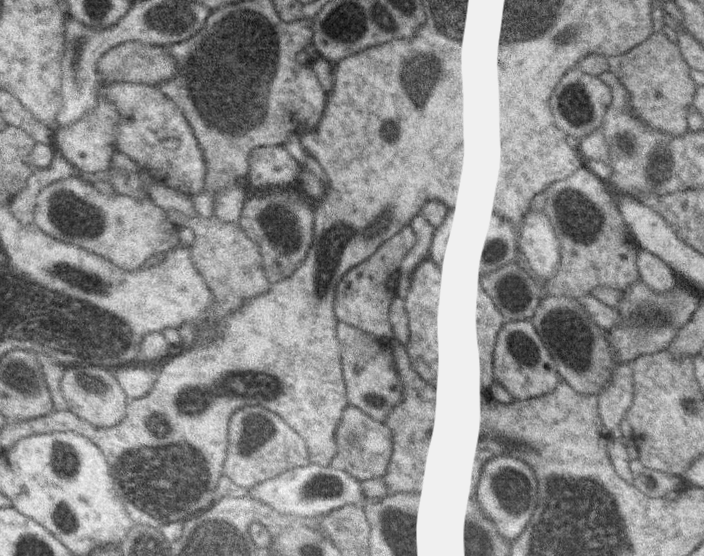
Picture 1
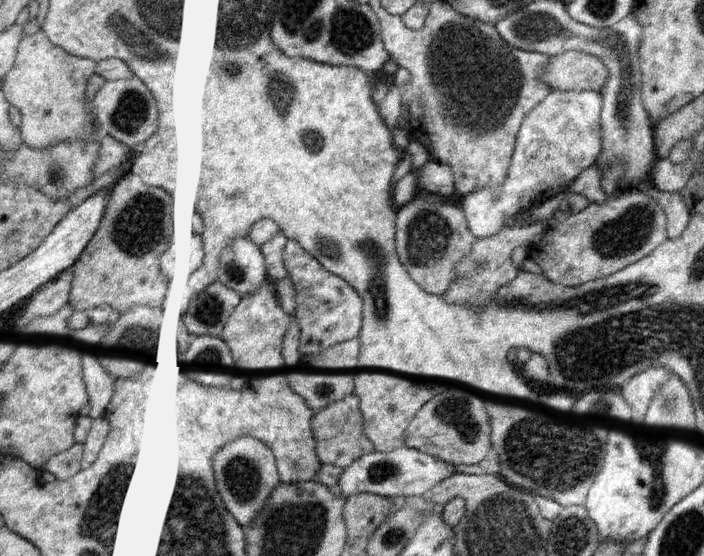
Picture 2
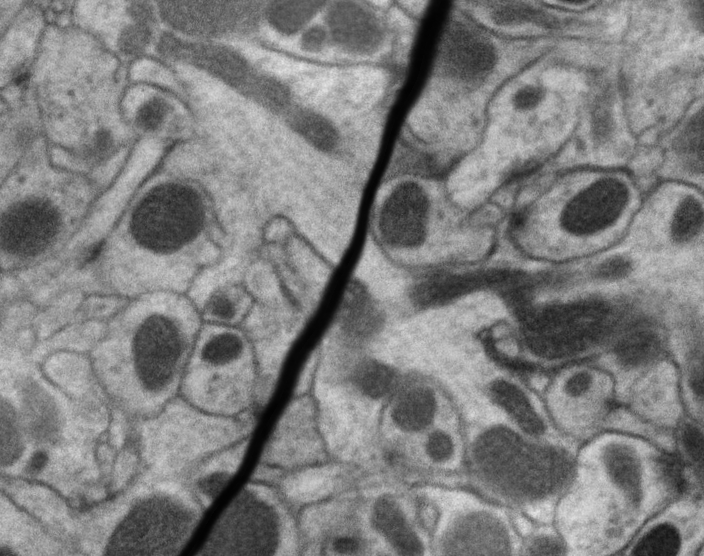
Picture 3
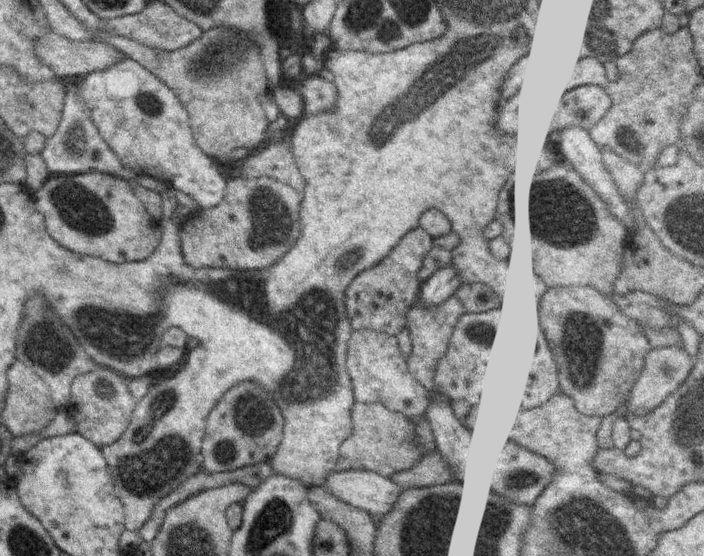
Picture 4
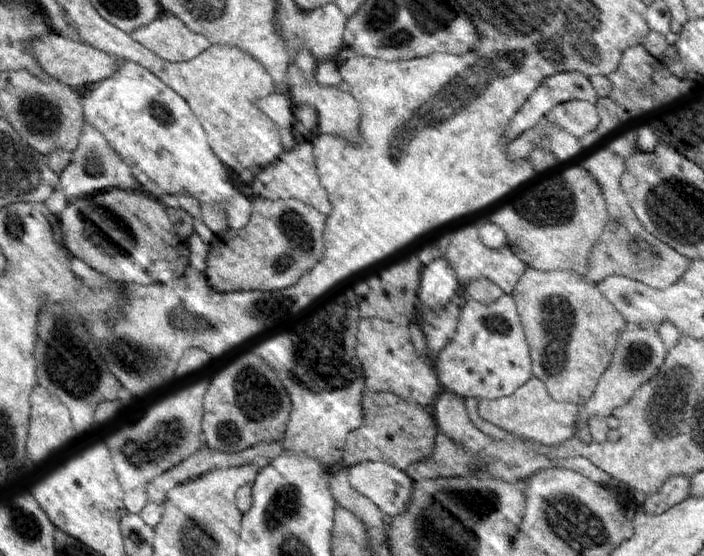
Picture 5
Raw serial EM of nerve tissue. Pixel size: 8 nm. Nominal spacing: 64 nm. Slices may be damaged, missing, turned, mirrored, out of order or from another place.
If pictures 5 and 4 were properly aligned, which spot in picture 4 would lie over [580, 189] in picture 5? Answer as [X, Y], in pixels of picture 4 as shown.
[599, 206]

